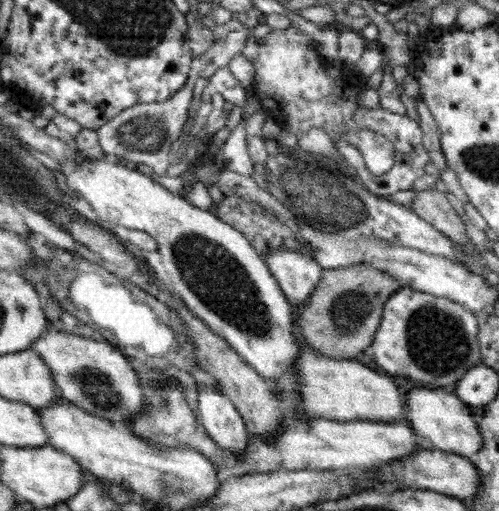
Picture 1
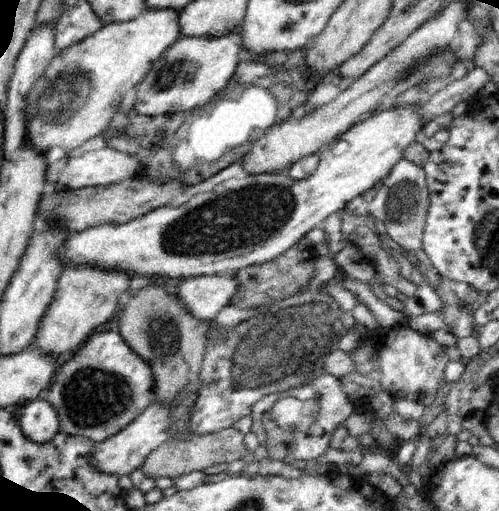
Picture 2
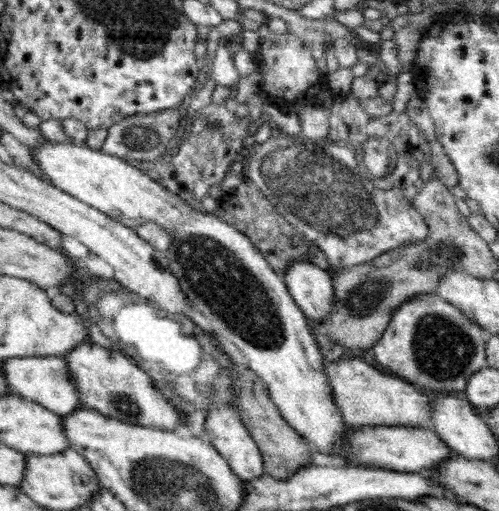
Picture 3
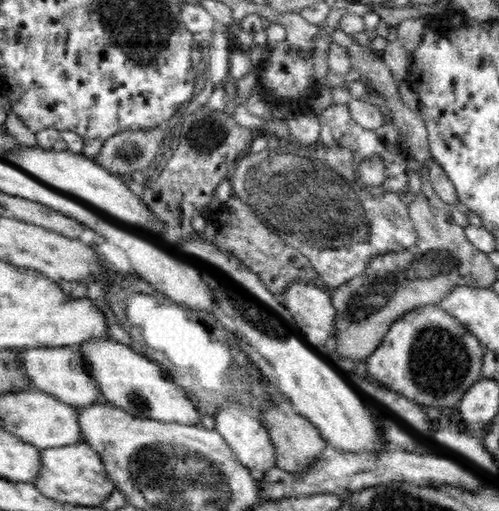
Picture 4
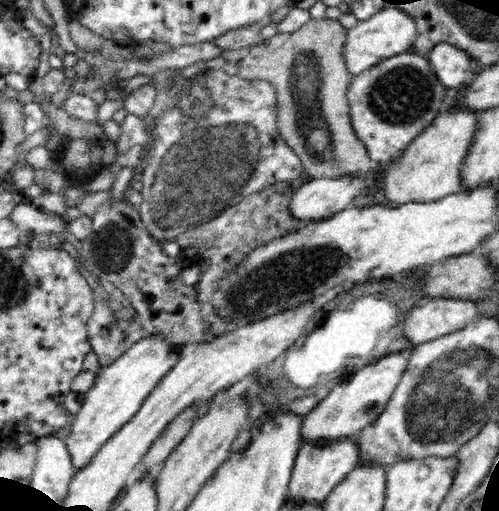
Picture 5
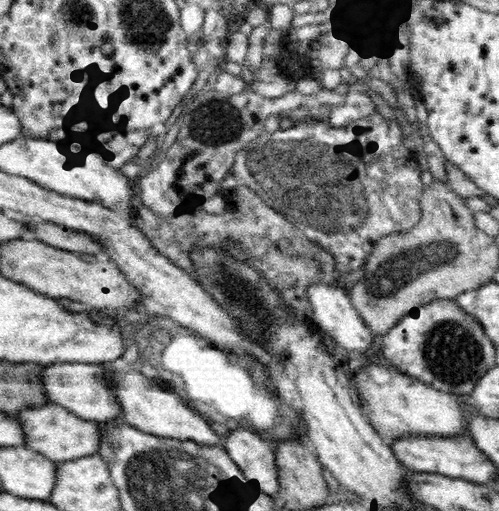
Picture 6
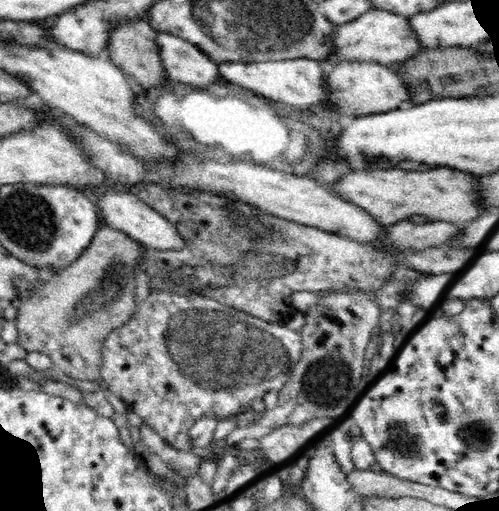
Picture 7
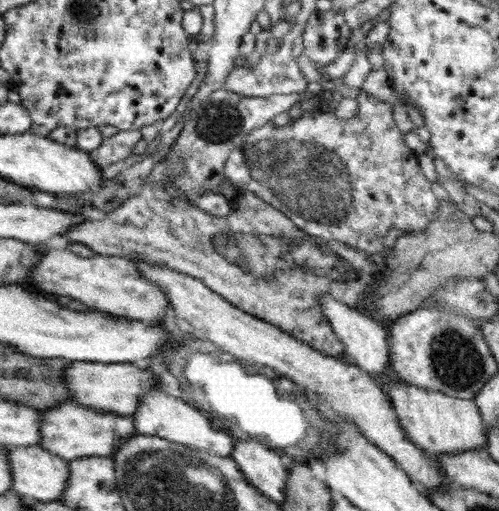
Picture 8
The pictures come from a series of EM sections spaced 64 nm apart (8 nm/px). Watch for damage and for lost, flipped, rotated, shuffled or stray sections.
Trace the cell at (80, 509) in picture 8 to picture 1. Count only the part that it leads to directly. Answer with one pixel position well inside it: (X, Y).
(46, 477)

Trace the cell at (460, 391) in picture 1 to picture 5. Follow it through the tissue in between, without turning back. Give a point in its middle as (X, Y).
(454, 68)

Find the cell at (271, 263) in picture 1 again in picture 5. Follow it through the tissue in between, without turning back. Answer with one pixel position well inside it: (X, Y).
(317, 198)

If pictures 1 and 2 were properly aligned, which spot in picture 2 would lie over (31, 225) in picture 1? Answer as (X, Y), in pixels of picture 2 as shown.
(361, 65)

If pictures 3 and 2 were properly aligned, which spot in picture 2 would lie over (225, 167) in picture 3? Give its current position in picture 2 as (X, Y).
(341, 267)

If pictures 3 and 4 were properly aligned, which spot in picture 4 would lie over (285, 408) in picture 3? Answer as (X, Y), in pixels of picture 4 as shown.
(294, 394)

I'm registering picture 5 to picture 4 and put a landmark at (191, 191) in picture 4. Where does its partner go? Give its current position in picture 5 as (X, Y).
(157, 277)

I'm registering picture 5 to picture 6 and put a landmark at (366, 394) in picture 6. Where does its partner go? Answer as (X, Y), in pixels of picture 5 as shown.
(417, 187)

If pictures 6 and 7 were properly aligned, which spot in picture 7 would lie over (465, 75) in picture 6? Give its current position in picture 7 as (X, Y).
(103, 499)

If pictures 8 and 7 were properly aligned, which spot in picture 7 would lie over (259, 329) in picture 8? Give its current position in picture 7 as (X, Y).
(223, 192)

